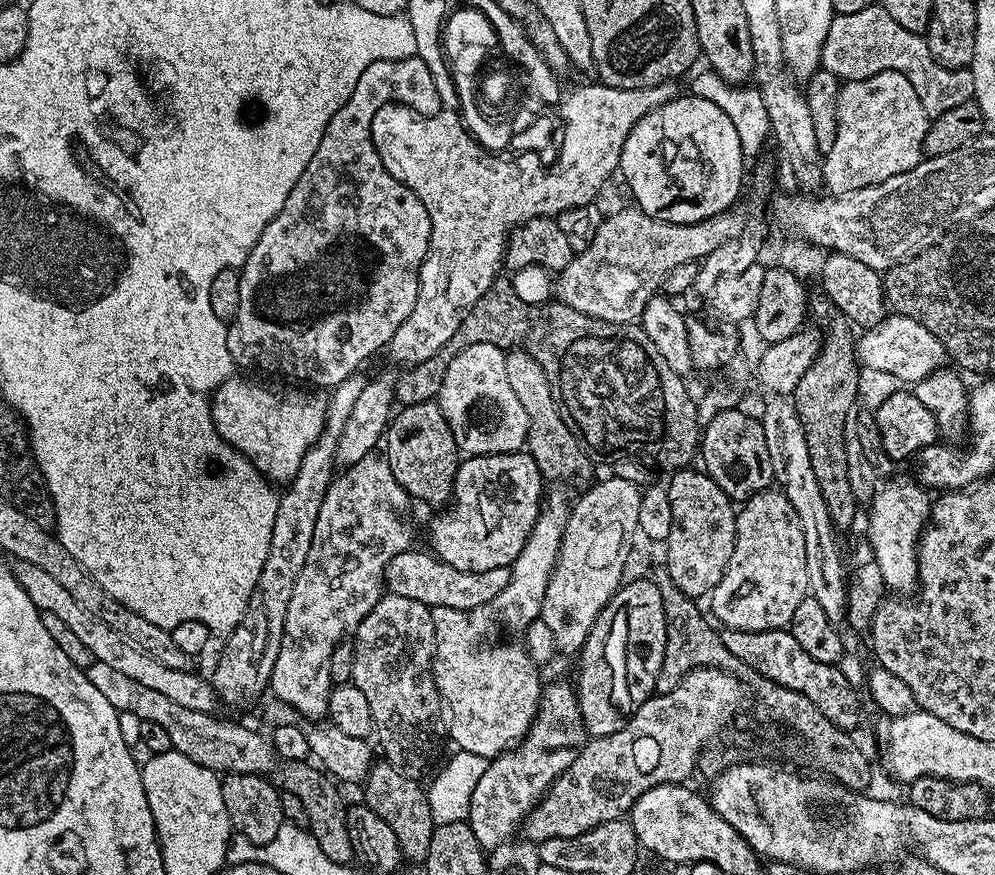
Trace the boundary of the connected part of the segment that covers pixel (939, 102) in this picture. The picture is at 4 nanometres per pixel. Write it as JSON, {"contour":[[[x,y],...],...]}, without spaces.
{"contour":[[[873,6],[858,10],[858,14],[833,15],[830,28],[826,30],[820,62],[841,82],[870,78],[886,70],[906,74],[906,78],[910,78],[910,86],[914,86],[914,94],[918,94],[918,102],[922,102],[929,117],[935,118],[971,101],[976,91],[971,67],[944,68],[933,58],[930,50],[924,52],[927,45],[924,36],[898,26],[882,6]]]}

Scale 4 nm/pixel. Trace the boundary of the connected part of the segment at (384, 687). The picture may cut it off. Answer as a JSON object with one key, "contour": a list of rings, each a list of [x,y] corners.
{"contour":[[[391,594],[381,595],[354,633],[356,653],[351,683],[370,702],[374,736],[380,739],[383,759],[413,778],[439,758],[440,743],[446,740],[442,701],[432,677],[434,652],[429,642],[435,639],[432,609],[414,602],[414,598]]]}

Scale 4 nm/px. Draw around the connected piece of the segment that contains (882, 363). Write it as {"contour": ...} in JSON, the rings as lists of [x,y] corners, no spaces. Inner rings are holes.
{"contour":[[[895,314],[885,315],[880,323],[861,331],[855,341],[854,351],[857,361],[863,367],[894,374],[904,386],[914,386],[922,378],[945,367],[946,364],[942,342],[938,342],[938,338],[934,338],[934,334],[930,334],[930,330],[922,326],[922,322],[914,322],[914,318]]]}

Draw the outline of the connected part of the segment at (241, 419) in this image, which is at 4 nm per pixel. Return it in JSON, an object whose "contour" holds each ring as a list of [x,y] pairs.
{"contour":[[[234,374],[222,386],[216,388],[212,395],[212,421],[218,430],[218,434],[230,446],[234,446],[236,452],[241,452],[267,480],[273,485],[284,486],[289,480],[298,474],[298,466],[302,466],[302,458],[306,458],[306,450],[318,442],[318,438],[324,429],[326,422],[326,410],[328,409],[328,396],[320,390],[308,390],[303,392],[303,387],[284,388],[281,392],[275,392],[264,384],[255,384],[252,380],[243,380],[240,374]]]}

